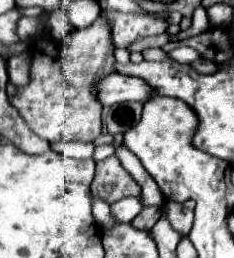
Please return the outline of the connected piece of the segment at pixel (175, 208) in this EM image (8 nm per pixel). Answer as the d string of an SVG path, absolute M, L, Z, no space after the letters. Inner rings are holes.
M166 201L166 211L164 211L166 219L170 221L170 225L180 233L180 235L188 235L192 229L192 221L194 221L194 211L182 207L182 203L176 201Z

